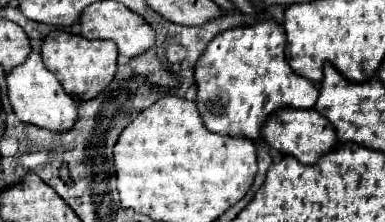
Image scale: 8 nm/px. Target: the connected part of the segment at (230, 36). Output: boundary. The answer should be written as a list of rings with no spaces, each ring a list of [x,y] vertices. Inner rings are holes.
[[[268,19],[254,27],[228,29],[212,43],[194,67],[194,81],[198,87],[196,107],[208,131],[250,141],[260,139],[260,123],[278,109],[312,109],[318,99],[318,87],[296,75],[284,59],[286,35],[284,29]]]

